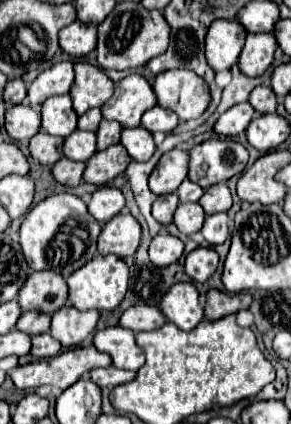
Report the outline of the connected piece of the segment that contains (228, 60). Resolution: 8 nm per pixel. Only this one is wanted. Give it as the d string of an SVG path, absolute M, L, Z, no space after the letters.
M216 20L206 34L206 60L214 72L230 70L244 46L246 30L238 20Z

